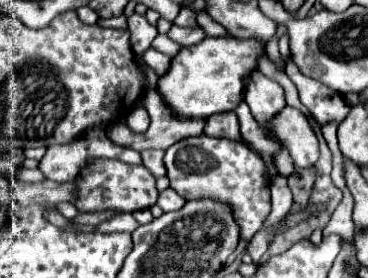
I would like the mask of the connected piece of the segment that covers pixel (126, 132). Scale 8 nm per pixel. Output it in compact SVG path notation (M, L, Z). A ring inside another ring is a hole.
M148 89L146 97L144 97L144 109L150 115L150 127L146 133L134 133L130 131L124 123L114 123L108 127L108 137L116 143L116 145L124 145L124 147L132 147L136 151L142 149L168 149L172 143L178 143L180 139L186 137L194 137L194 135L202 135L204 133L204 125L206 119L178 119L174 115L174 111L170 111L170 107L166 107L166 101L162 99L162 95L158 93L158 89Z

